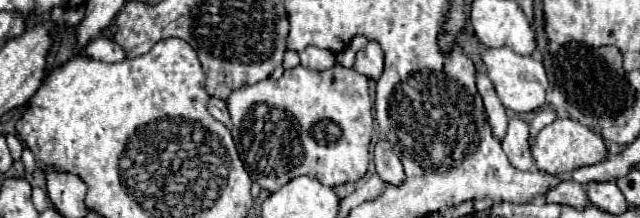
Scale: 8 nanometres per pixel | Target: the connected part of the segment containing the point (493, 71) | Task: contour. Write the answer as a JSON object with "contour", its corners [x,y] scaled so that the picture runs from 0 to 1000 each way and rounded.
{"contour":[[[764,220],[752,257],[752,275],[758,284],[761,349],[767,358],[789,495],[798,495],[811,523],[823,523],[823,514],[836,514],[848,495],[855,413],[858,413],[858,367],[855,367],[855,330],[848,294],[839,266],[811,257],[808,239],[798,239],[798,220]]]}

